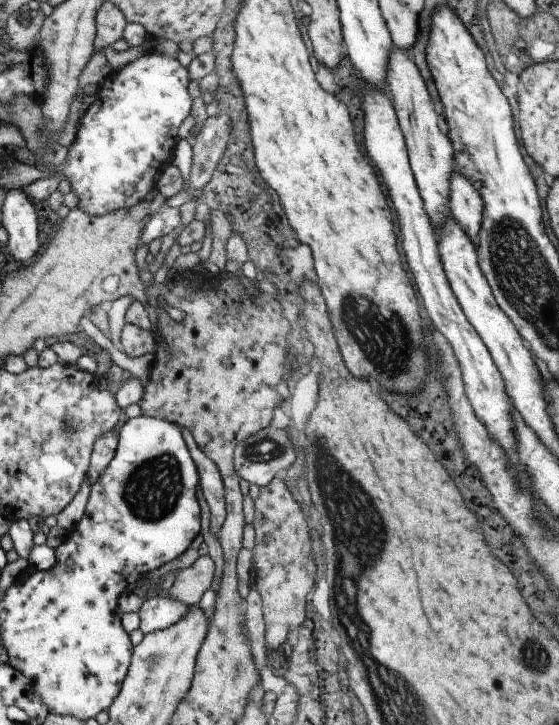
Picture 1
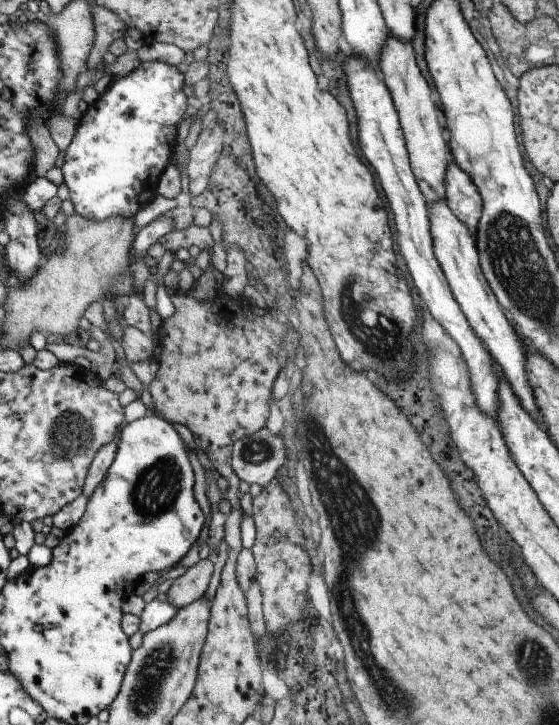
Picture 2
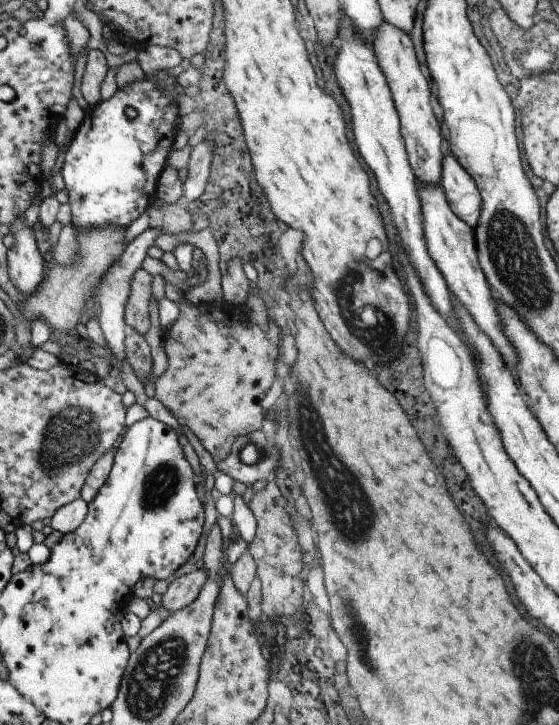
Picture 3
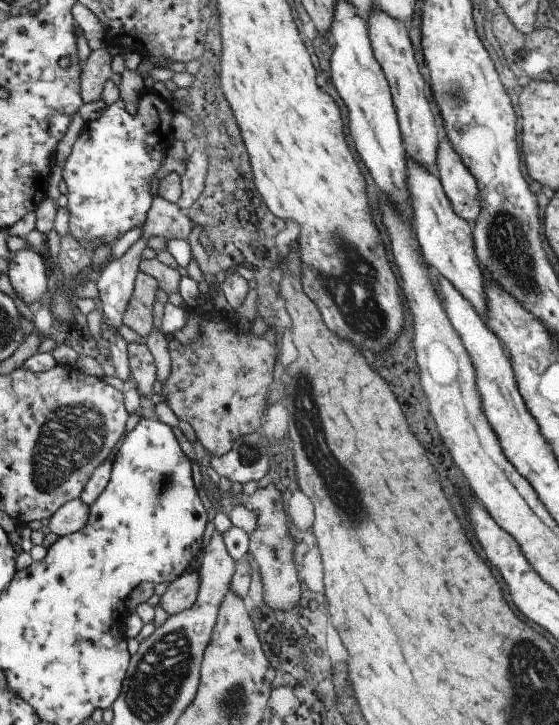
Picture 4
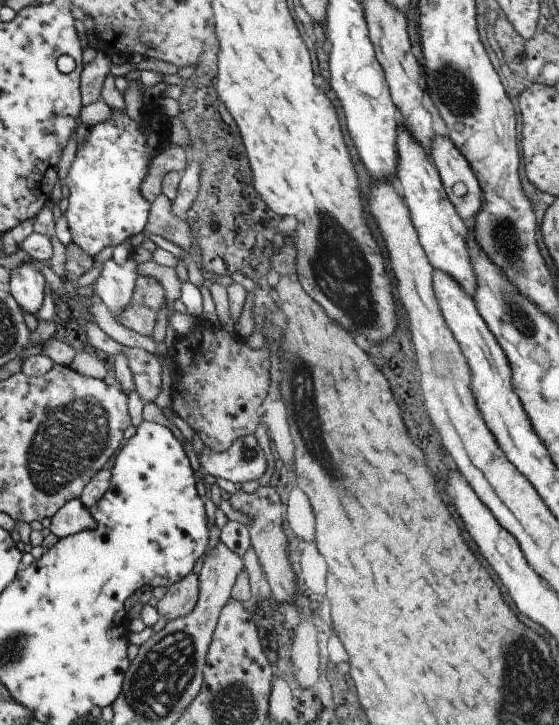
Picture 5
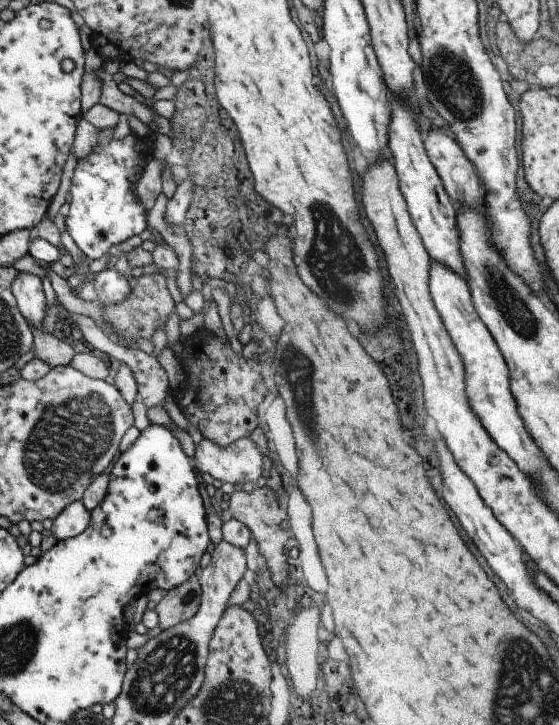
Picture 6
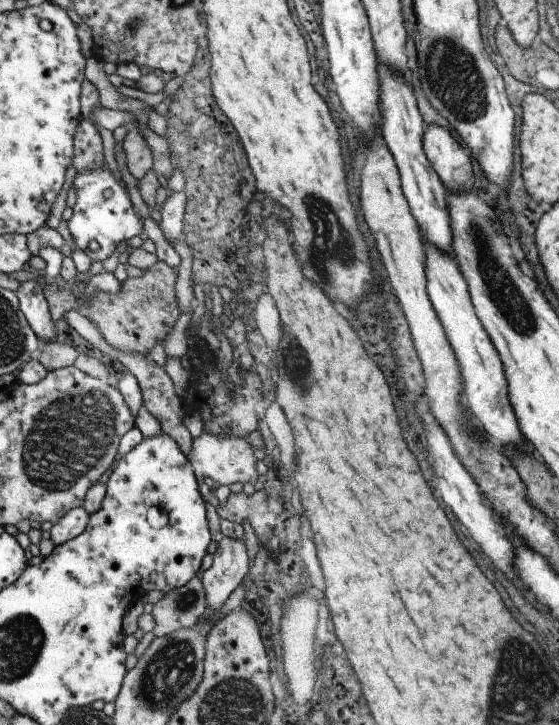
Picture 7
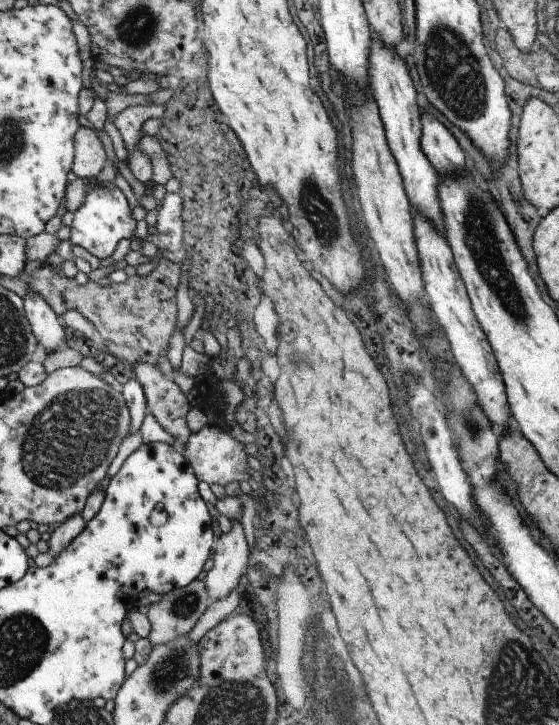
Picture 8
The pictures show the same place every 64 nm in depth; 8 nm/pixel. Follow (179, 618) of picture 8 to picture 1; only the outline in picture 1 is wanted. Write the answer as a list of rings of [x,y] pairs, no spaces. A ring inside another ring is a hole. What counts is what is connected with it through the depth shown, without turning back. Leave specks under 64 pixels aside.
[[[207,554],[198,557],[189,567],[181,569],[174,576],[167,597],[187,606],[197,604],[203,592],[210,587],[213,572],[215,572],[213,559]]]

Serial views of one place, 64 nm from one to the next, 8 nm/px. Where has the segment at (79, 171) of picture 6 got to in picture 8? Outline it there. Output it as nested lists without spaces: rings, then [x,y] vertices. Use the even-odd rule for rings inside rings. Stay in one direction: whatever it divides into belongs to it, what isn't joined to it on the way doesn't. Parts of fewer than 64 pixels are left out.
[[[83,179],[88,184],[88,191],[84,194],[83,204],[73,213],[69,226],[69,244],[81,246],[83,250],[96,256],[100,261],[111,256],[117,242],[121,238],[130,239],[135,228],[135,221],[131,219],[131,211],[125,196],[115,185],[95,182],[95,179]]]

